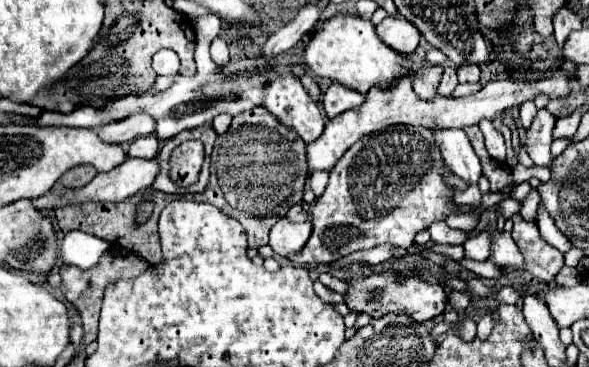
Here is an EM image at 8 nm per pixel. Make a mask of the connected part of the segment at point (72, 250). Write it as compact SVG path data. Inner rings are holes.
M69 231L59 245L59 261L73 265L81 271L95 267L103 253L109 249L109 243L83 231Z

